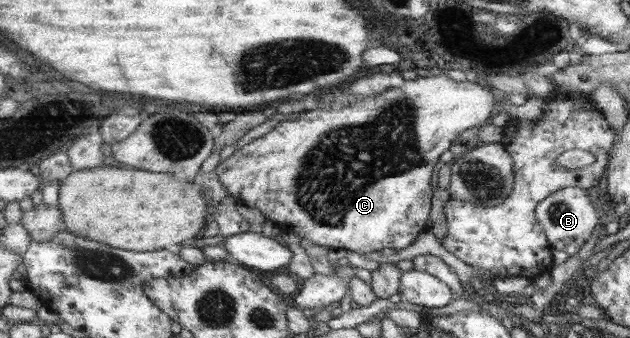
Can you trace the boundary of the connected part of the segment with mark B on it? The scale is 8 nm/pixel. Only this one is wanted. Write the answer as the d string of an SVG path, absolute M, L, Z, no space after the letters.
M563 187L554 192L539 203L536 216L546 229L551 246L570 255L577 254L579 248L592 238L597 225L603 219L600 208L591 202L587 189L579 187Z

